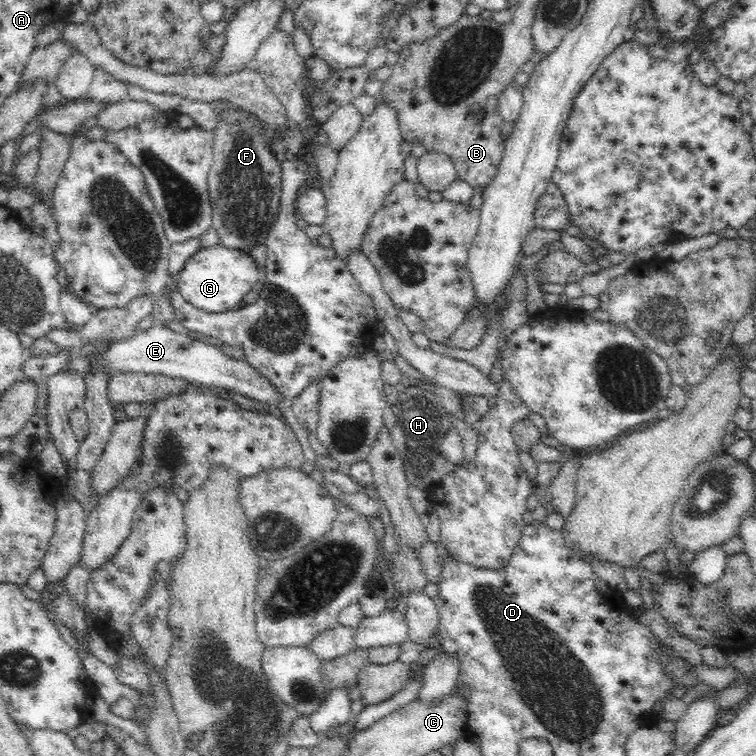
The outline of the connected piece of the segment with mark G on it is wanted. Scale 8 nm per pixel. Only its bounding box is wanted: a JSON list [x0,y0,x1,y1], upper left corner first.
[174,244,261,314]

